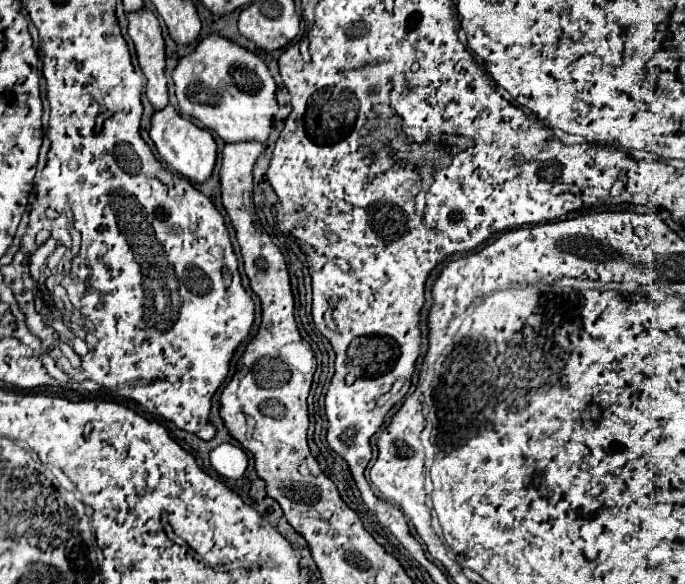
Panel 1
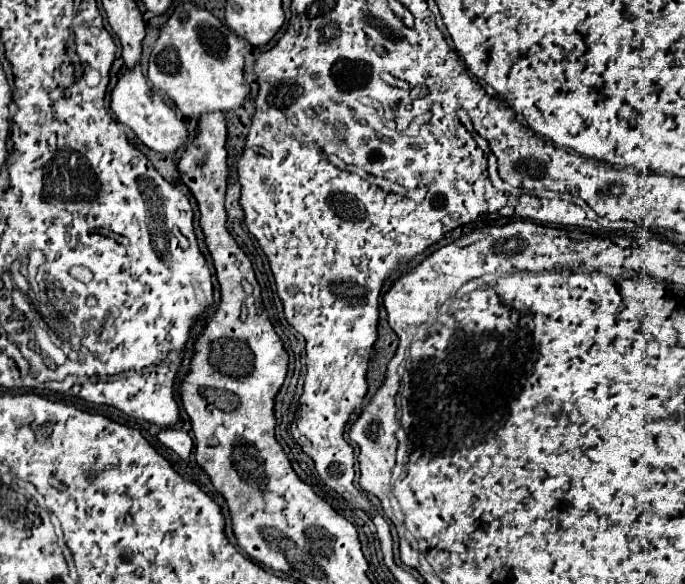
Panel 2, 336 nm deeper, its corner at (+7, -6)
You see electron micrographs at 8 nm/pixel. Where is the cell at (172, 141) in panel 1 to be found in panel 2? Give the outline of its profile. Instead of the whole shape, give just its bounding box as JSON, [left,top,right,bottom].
[110,65,188,153]

